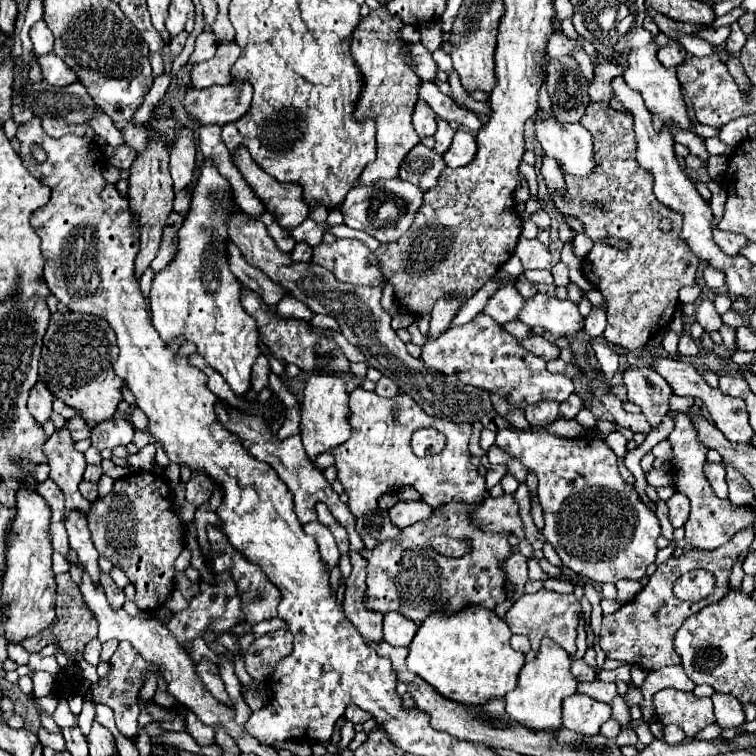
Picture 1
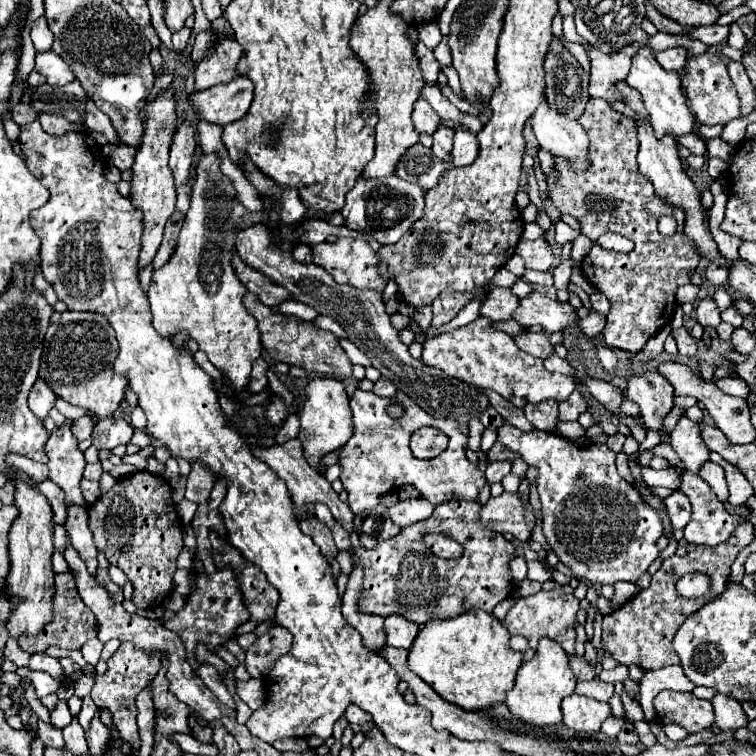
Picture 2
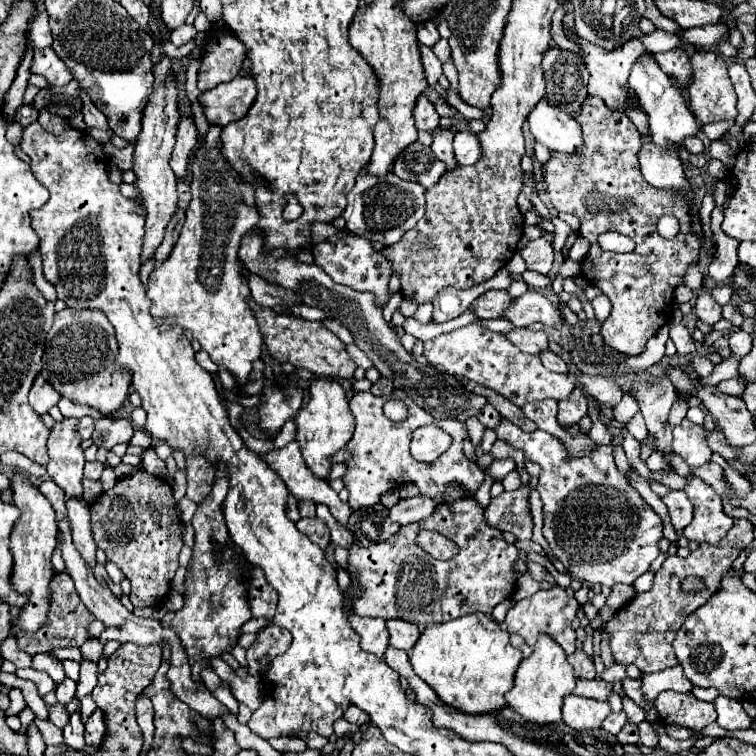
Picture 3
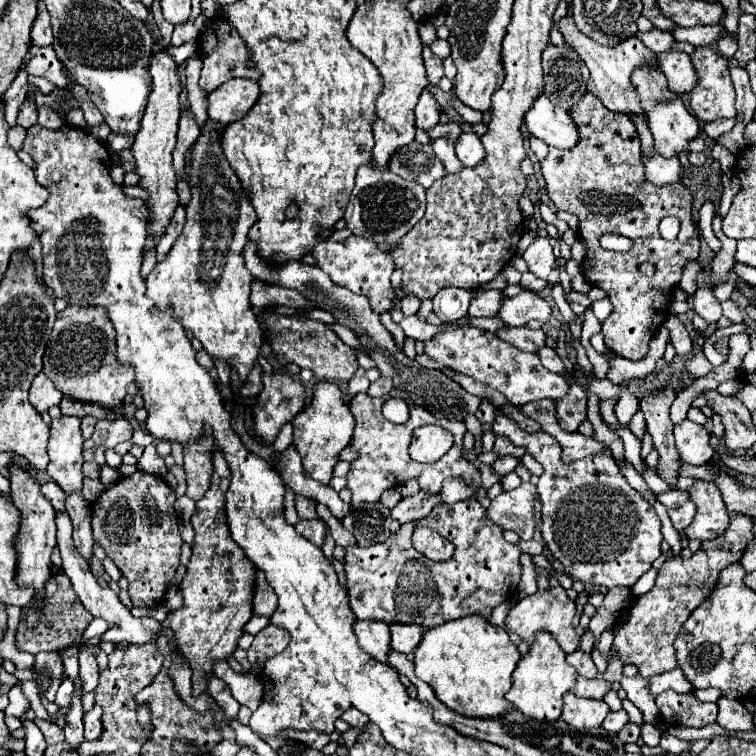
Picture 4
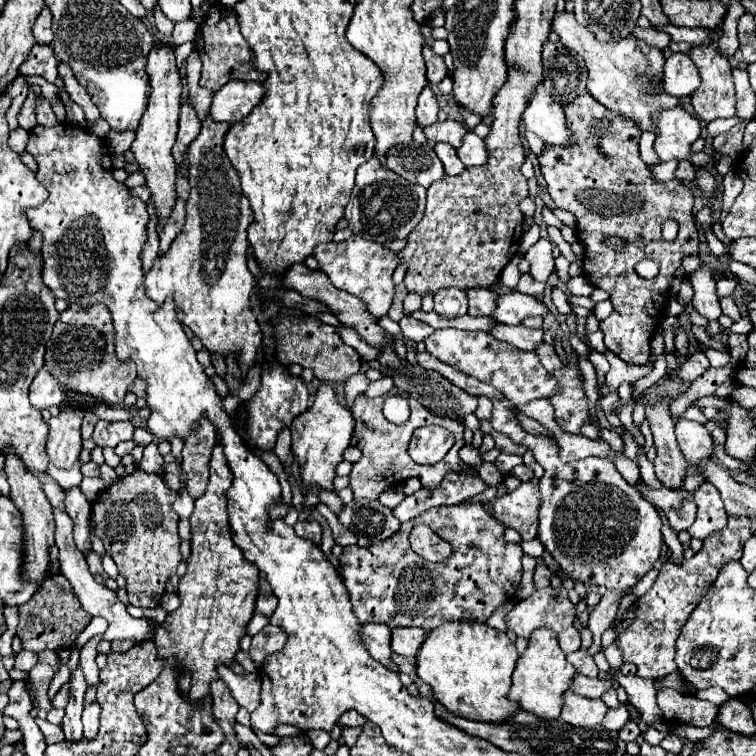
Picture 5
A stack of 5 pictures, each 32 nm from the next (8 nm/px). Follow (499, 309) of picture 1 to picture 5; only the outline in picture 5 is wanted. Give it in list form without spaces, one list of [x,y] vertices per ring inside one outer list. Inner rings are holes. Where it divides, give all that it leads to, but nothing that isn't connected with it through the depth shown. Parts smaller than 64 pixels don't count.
[[[466,288],[468,296],[468,314],[470,316],[490,316],[492,304],[496,304],[496,292],[488,288]]]

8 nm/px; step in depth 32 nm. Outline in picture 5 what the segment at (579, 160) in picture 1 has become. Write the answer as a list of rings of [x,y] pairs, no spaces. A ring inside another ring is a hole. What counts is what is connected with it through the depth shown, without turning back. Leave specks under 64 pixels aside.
[[[538,84],[530,96],[528,106],[522,114],[522,122],[528,130],[538,134],[548,144],[568,144],[572,138],[562,106],[552,100],[552,96],[544,90],[544,84]]]

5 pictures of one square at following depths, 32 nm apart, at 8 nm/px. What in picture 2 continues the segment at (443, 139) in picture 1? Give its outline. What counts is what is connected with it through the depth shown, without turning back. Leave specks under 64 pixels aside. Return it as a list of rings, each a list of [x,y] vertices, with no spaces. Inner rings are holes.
[[[440,126],[436,132],[434,132],[434,144],[432,144],[432,152],[444,160],[446,164],[450,164],[450,150],[452,150],[452,136],[454,136],[454,130],[452,128],[446,128],[446,126]]]

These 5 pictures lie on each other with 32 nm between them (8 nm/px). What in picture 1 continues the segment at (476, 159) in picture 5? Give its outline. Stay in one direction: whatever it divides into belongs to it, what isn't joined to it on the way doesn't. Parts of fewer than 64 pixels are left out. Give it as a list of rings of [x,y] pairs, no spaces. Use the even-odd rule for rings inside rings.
[[[458,130],[454,134],[454,142],[450,146],[450,150],[444,154],[444,160],[450,168],[458,168],[458,166],[466,166],[474,160],[476,156],[476,136],[466,132],[466,130]]]

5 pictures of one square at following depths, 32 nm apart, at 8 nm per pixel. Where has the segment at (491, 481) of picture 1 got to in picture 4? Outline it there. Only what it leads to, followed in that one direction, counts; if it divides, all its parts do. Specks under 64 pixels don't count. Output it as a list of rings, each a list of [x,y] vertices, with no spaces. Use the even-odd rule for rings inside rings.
[[[500,456],[500,458],[492,464],[492,468],[494,468],[496,474],[506,476],[506,474],[510,474],[518,464],[520,464],[520,458],[516,458],[516,456]]]

